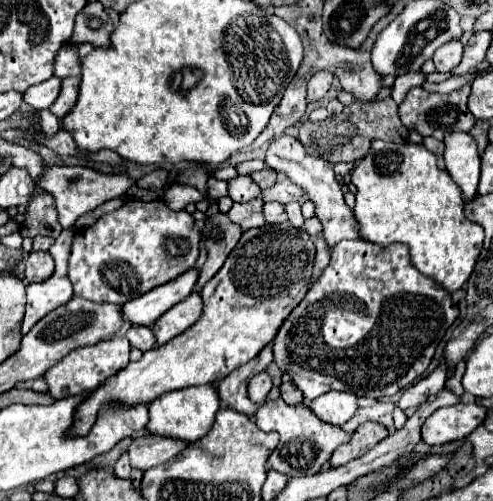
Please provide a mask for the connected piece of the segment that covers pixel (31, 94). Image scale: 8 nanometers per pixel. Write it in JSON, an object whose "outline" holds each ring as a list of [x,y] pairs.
{"outline":[[[53,77],[53,79],[39,83],[39,85],[29,87],[23,93],[23,101],[29,107],[33,107],[35,111],[43,111],[43,109],[49,109],[53,105],[53,101],[59,97],[59,91],[61,91],[61,79]]]}

